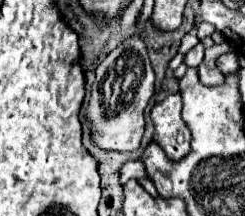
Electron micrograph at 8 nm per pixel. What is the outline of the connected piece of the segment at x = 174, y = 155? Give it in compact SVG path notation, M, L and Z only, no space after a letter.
M172 94L164 102L156 104L150 112L154 124L152 142L156 142L172 162L182 160L190 152L190 130L186 128L180 110L182 98Z

